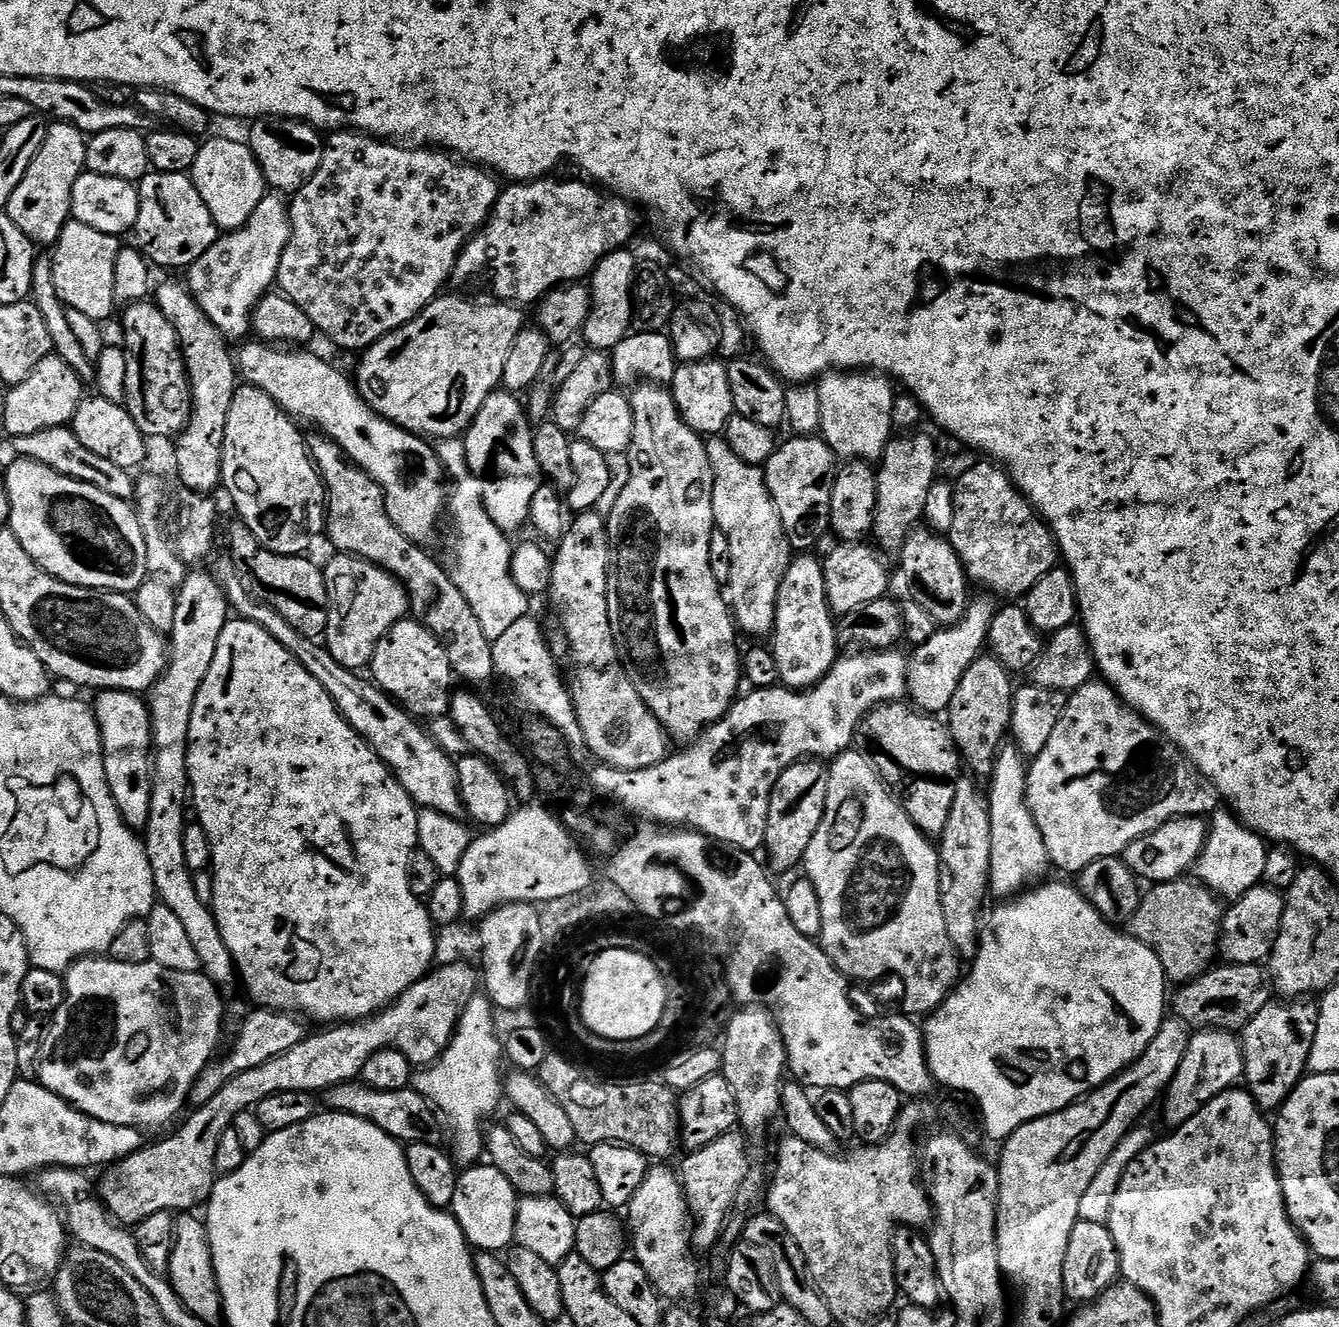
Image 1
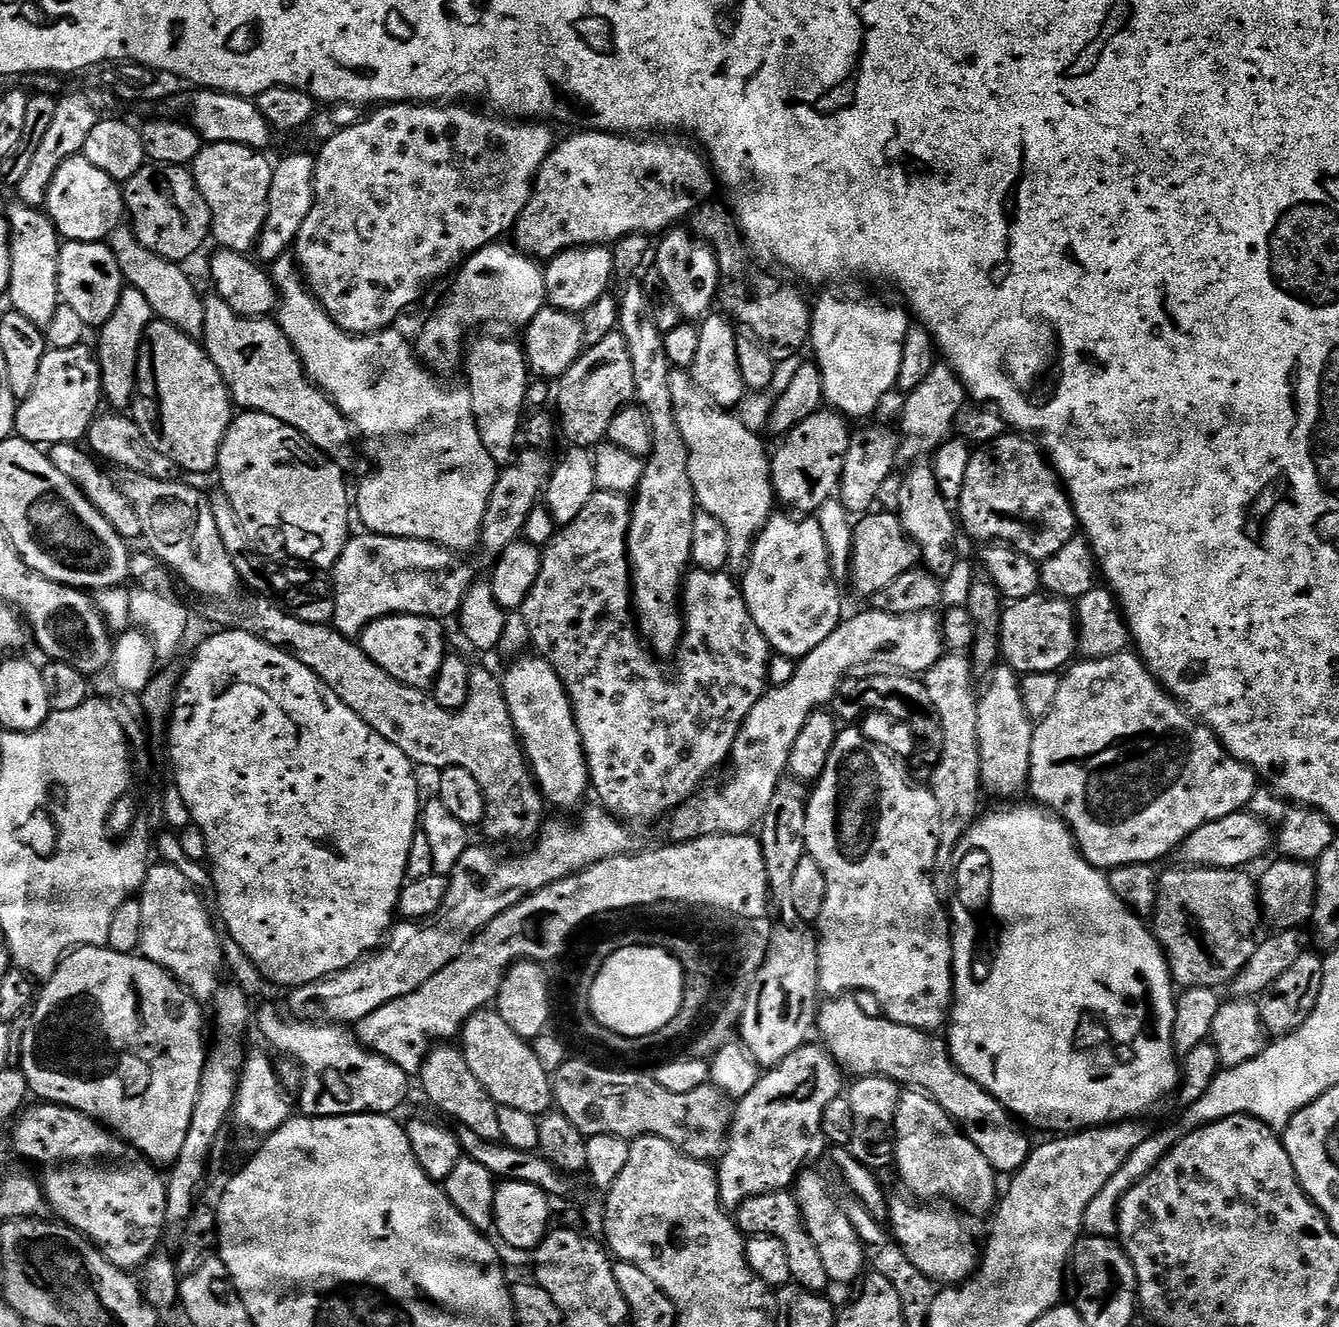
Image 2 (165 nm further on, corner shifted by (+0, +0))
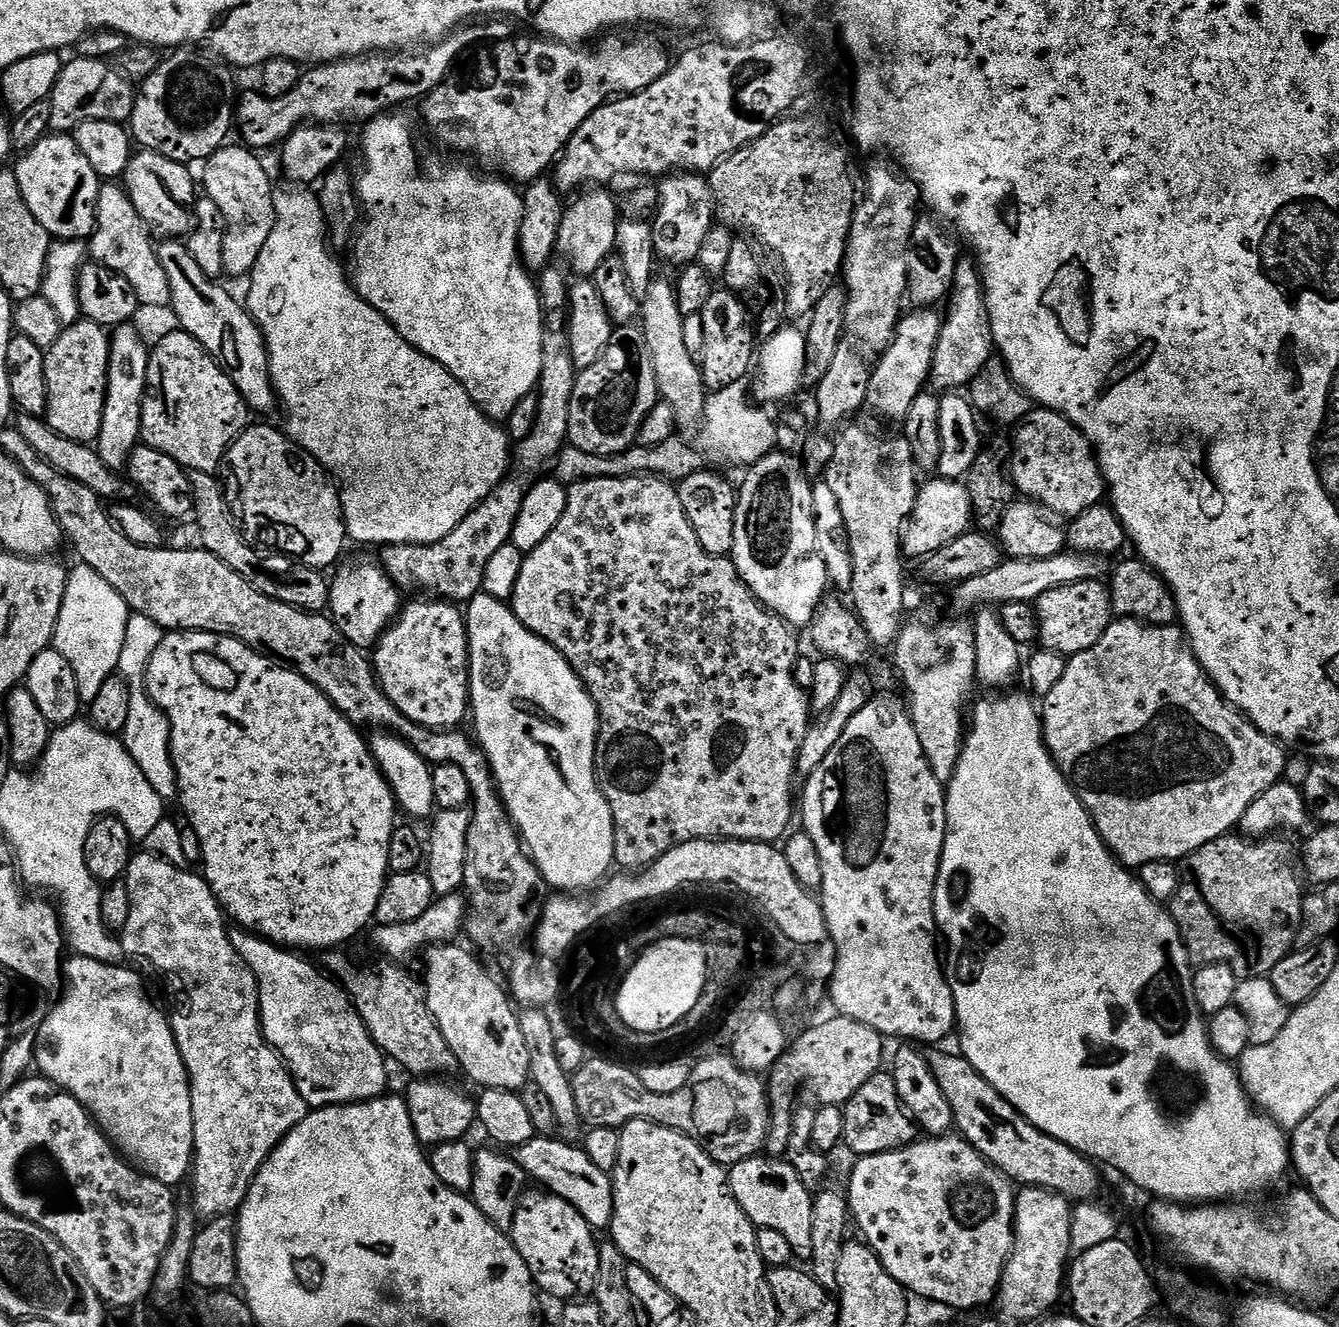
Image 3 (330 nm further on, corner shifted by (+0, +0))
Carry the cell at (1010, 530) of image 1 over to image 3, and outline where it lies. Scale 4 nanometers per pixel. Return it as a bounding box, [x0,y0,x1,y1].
[1010,407,1106,518]

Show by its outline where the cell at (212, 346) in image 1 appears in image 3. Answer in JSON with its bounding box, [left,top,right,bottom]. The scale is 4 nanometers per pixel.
[90,182,172,309]

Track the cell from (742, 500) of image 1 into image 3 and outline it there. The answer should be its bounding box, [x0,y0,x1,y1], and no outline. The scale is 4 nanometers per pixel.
[639,278,709,429]

